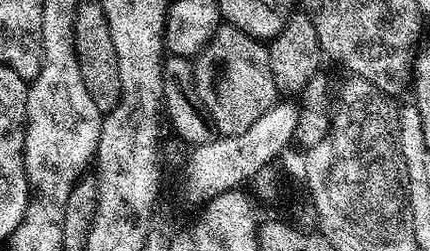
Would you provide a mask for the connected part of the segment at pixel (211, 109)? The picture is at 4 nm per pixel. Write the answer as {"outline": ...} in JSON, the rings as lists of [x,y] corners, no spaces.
{"outline":[[[219,25],[216,33],[212,33],[208,45],[204,45],[204,49],[193,60],[193,65],[196,89],[209,114],[213,130],[219,136],[244,132],[279,102],[280,96],[272,81],[272,65],[267,44],[263,40],[252,38],[240,29],[229,25]]]}

